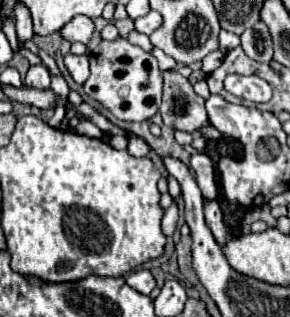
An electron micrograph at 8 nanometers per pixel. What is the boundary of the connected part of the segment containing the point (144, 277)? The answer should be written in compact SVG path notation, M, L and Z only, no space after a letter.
M139 270L139 272L131 272L131 274L127 274L125 276L125 280L127 280L127 284L133 288L133 290L137 290L137 292L141 292L141 294L151 294L151 290L155 288L155 278L153 278L153 274L149 272L149 270Z

